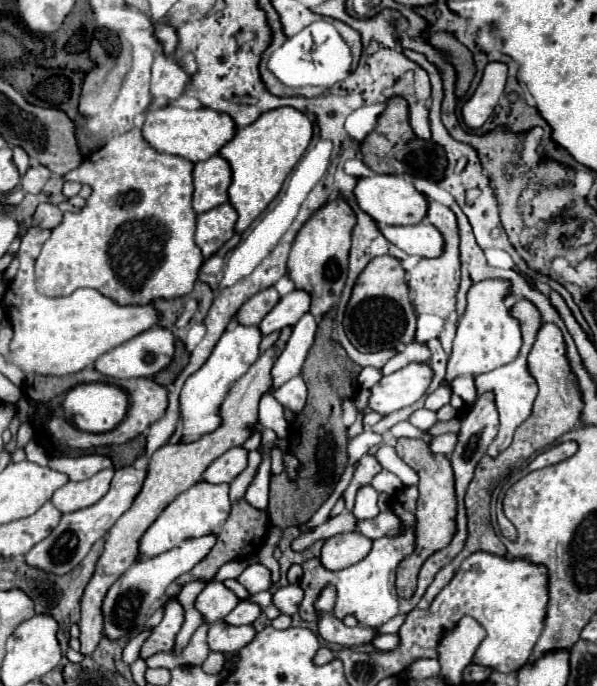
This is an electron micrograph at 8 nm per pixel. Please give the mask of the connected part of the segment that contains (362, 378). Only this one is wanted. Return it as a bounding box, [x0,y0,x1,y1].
[358,368,382,388]

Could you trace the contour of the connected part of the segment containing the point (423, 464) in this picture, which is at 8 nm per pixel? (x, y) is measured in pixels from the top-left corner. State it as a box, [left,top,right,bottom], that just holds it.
[396,438,456,598]

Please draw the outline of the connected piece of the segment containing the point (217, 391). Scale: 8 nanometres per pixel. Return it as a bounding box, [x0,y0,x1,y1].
[180,326,262,442]

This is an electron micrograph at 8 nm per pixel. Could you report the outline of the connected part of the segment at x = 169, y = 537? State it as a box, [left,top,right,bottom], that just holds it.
[138,482,230,558]

